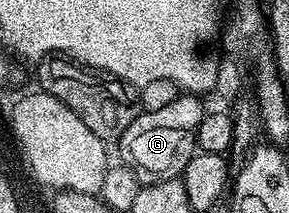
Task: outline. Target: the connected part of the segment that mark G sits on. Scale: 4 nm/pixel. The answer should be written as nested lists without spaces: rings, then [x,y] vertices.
[[[180,95],[160,111],[139,112],[116,141],[116,145],[122,148],[123,155],[127,157],[125,160],[143,174],[151,173],[149,176],[154,179],[181,178],[187,163],[194,158],[196,131],[204,116],[204,108],[198,101],[201,100],[197,96]]]

